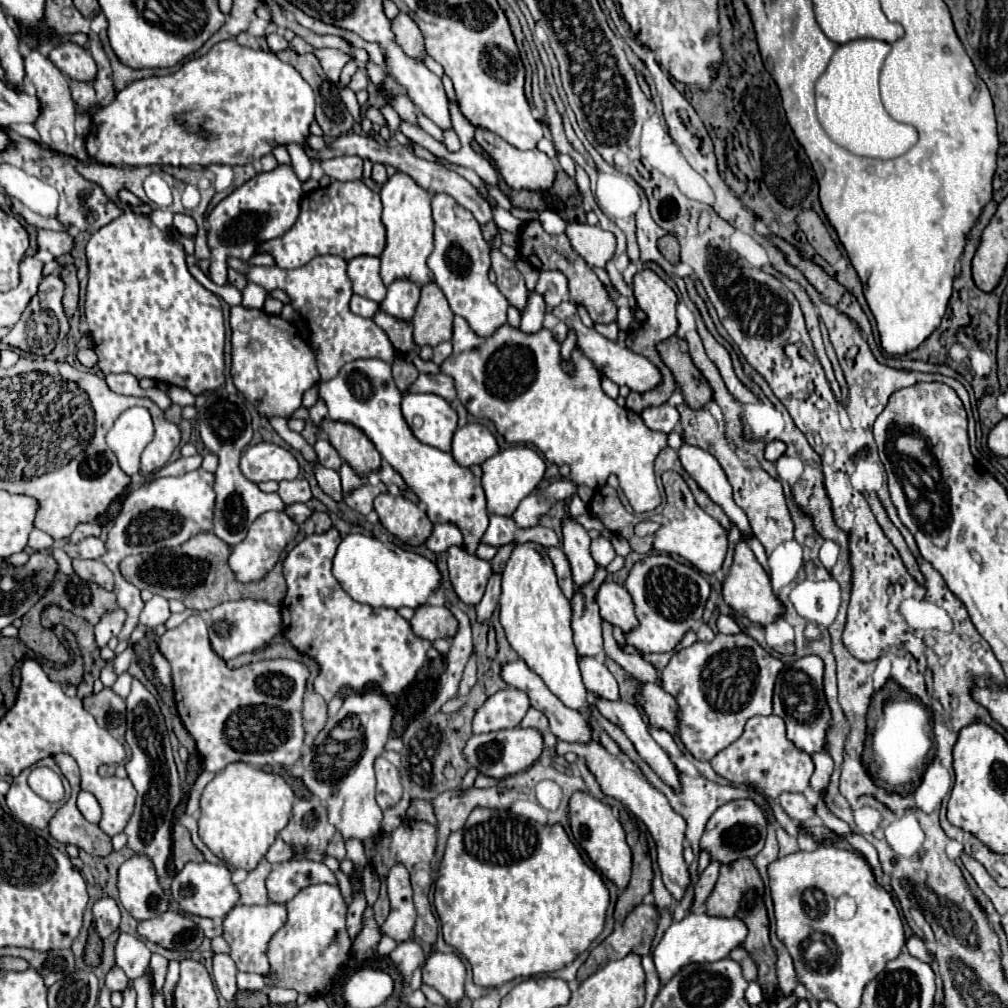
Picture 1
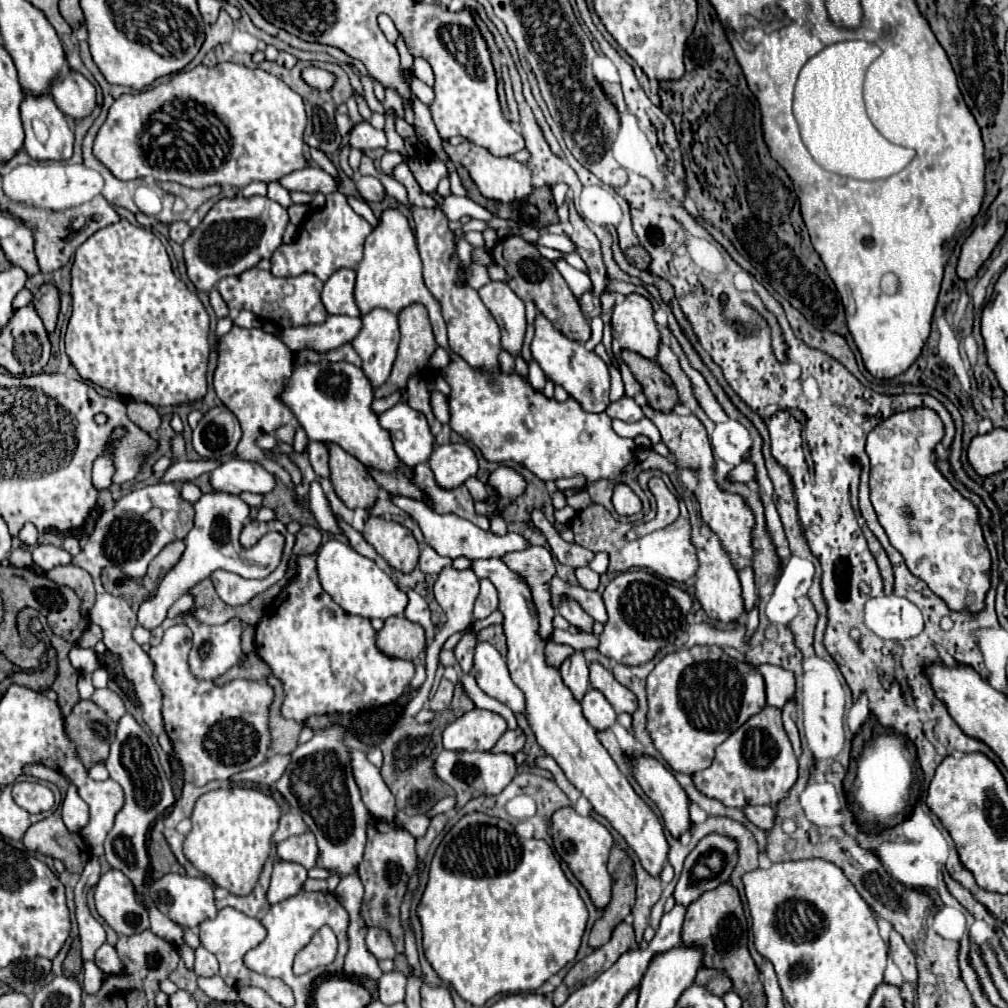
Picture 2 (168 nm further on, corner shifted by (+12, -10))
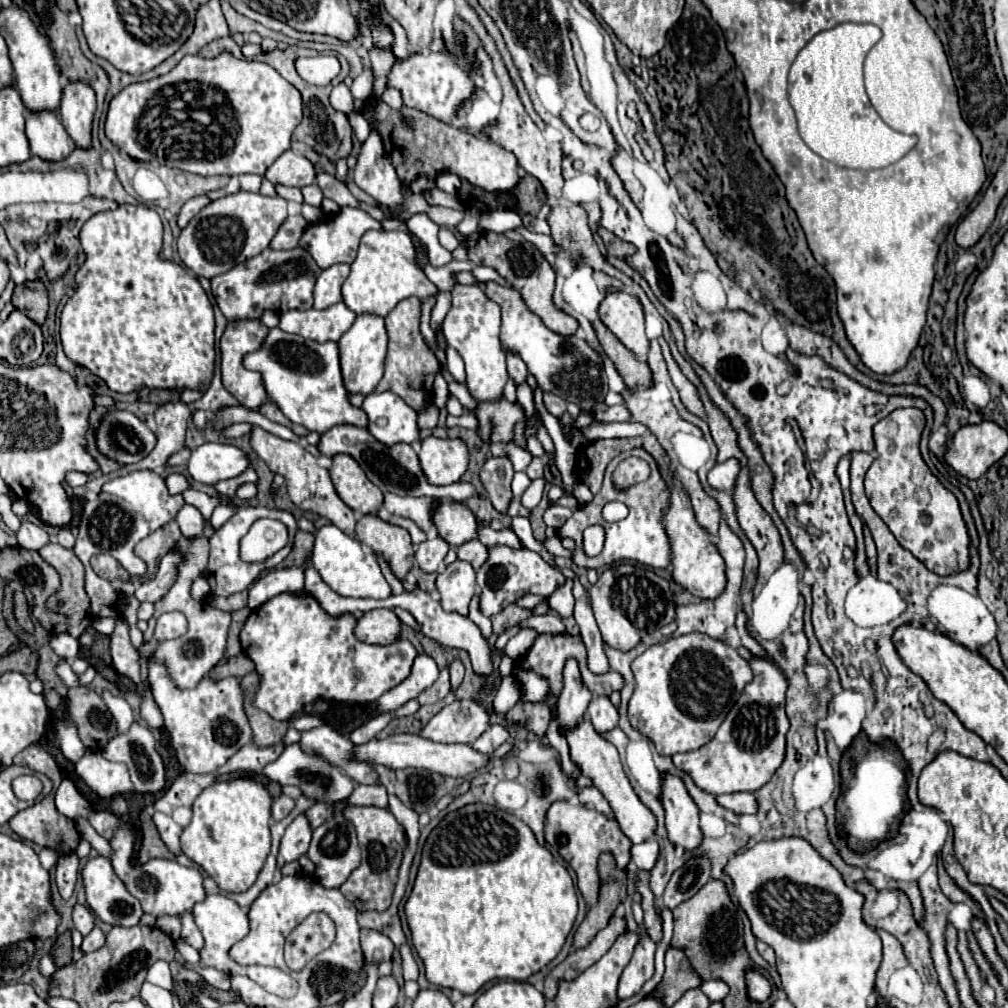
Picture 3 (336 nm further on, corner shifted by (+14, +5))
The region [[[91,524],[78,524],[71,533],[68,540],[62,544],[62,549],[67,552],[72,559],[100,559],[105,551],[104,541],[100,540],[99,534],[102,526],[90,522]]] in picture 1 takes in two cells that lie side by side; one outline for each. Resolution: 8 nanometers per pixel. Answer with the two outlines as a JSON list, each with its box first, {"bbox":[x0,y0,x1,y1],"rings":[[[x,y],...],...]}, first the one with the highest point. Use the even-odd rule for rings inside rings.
[{"bbox":[67,522,102,543],"rings":[[[95,522],[90,523],[91,524],[78,524],[67,541],[77,543],[83,540],[83,538],[99,537],[99,534],[102,533],[102,526],[95,524]]]},{"bbox":[62,537,105,559],"rings":[[[99,537],[83,538],[80,542],[72,543],[67,540],[63,542],[62,549],[67,552],[72,559],[100,559],[105,551],[104,541]]]}]

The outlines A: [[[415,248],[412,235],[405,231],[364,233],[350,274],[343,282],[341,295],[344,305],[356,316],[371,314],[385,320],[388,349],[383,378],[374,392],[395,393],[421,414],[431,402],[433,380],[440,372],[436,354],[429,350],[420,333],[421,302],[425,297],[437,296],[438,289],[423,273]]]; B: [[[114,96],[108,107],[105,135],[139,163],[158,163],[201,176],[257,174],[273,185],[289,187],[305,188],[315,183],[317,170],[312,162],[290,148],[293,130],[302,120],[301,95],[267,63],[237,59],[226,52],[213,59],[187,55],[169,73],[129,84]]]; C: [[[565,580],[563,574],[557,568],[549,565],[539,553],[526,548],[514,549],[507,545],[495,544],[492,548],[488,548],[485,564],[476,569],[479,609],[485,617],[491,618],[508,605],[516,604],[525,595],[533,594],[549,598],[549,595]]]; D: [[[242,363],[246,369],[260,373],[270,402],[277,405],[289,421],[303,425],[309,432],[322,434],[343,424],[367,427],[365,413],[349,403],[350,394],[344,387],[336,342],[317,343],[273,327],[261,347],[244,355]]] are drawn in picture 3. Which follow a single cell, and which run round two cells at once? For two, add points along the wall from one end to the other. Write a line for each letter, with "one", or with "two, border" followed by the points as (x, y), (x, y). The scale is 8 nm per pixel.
A: two, border (421, 300), (414, 295), (409, 295), (401, 300), (384, 318)
B: two, border (290, 148), (285, 150), (264, 171), (264, 175)
C: one
D: one

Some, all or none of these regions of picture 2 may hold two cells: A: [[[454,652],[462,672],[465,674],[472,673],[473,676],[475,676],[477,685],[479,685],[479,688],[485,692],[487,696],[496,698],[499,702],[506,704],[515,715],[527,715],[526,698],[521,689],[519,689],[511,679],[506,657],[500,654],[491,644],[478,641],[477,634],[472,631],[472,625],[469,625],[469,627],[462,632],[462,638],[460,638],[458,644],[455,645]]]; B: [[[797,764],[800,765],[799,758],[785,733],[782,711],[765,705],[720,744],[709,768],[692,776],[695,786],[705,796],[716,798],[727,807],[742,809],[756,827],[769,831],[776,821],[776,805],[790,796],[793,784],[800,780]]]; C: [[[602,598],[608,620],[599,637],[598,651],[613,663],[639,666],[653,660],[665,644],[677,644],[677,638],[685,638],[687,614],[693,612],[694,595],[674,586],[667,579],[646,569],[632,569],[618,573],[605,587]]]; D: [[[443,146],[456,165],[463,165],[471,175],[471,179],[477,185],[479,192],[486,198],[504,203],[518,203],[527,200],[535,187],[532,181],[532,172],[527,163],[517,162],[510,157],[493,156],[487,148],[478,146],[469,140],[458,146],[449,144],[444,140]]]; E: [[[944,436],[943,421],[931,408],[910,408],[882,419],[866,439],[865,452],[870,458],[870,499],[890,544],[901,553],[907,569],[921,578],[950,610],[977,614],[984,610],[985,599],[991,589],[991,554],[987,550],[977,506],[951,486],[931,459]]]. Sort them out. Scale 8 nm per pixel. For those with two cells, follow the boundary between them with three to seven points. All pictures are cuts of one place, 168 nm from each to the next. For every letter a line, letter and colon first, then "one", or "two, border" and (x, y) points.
A: two, border (478, 641), (473, 648), (472, 672)
B: two, border (775, 806), (758, 804), (747, 805), (742, 809)
C: one
D: one
E: one

